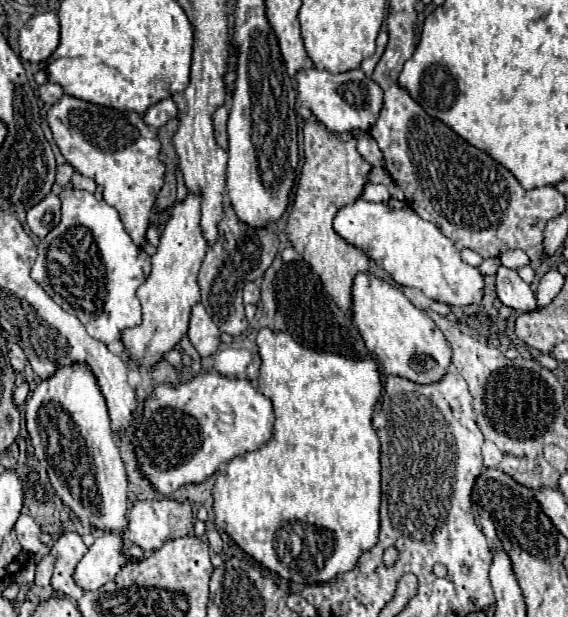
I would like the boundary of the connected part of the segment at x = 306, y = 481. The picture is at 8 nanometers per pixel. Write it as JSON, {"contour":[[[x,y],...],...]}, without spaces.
{"contour":[[[268,328],[258,332],[258,350],[260,350],[260,358],[262,358],[262,366],[260,366],[260,384],[258,390],[268,396],[274,404],[274,414],[276,414],[276,422],[274,422],[274,436],[270,438],[270,442],[254,452],[248,452],[244,456],[238,456],[234,460],[228,462],[226,472],[220,472],[216,478],[216,484],[212,488],[212,496],[214,496],[214,524],[218,530],[224,530],[246,554],[250,554],[256,562],[260,562],[262,566],[266,566],[268,570],[280,574],[282,578],[290,580],[290,582],[298,582],[298,584],[316,584],[316,582],[328,582],[332,578],[336,578],[338,574],[344,574],[348,570],[352,570],[358,564],[360,554],[364,554],[366,550],[370,550],[372,546],[376,546],[378,542],[378,532],[380,532],[380,505],[381,505],[381,463],[380,463],[380,442],[378,436],[372,428],[372,412],[374,406],[380,398],[380,372],[376,362],[368,356],[368,358],[360,358],[360,360],[352,360],[340,354],[330,354],[330,352],[314,352],[308,350],[304,346],[300,346],[298,342],[292,340],[292,336],[288,332],[272,332]]]}

